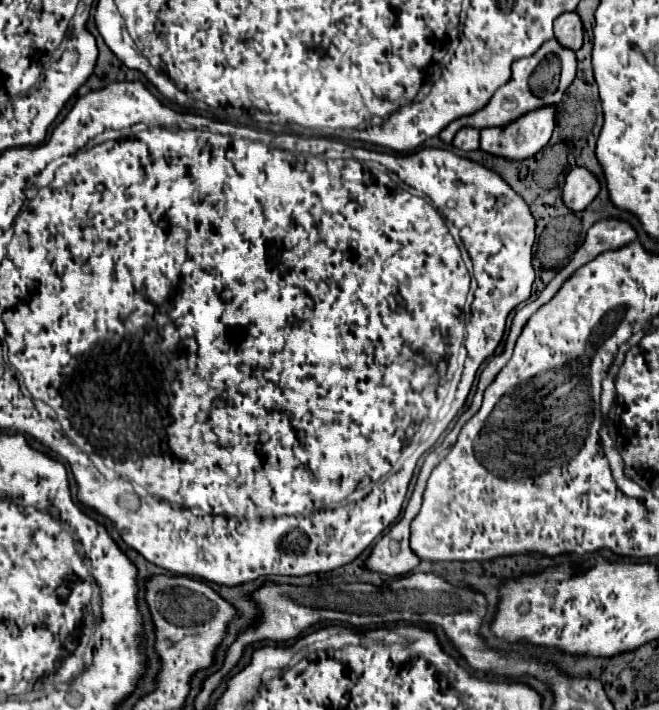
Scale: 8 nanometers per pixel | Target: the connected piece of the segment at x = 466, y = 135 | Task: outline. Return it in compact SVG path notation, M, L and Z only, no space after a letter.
M462 128L462 130L454 136L452 144L454 144L456 148L464 150L464 152L478 150L478 144L480 144L480 134L478 134L474 128Z

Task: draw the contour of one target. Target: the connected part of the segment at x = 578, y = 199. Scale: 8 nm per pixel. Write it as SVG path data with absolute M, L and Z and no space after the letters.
M572 168L562 188L562 202L572 212L582 212L600 192L598 180L584 168Z

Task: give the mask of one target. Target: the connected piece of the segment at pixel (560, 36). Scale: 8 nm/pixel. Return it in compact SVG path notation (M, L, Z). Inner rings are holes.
M566 12L554 22L554 38L560 42L560 46L568 50L578 50L582 46L582 22L576 12Z

